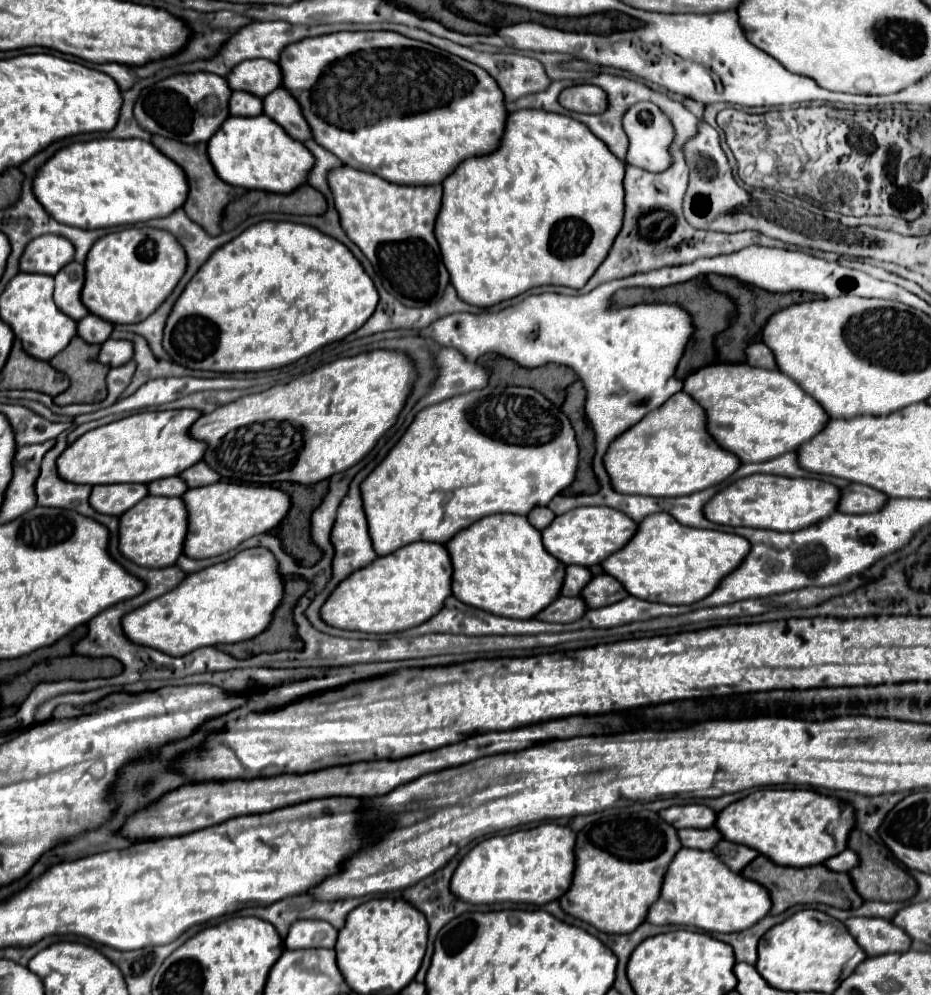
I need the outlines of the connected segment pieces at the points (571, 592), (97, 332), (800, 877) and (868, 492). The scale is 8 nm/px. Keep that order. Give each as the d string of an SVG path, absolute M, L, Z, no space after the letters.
M567 566L561 596L579 596L583 586L591 580L591 572L585 566Z
M87 314L77 322L77 334L89 344L103 344L111 336L111 332L113 324L95 314Z
M757 856L743 872L745 878L755 880L759 884L763 884L769 892L771 892L771 900L773 900L773 908L771 914L781 914L791 906L797 904L829 904L835 908L859 908L863 904L863 898L857 894L851 876L847 876L845 872L833 872L827 866L809 866L809 868L791 868L791 866L779 866L775 862L771 862L767 856Z
M849 484L841 488L841 500L837 510L845 514L869 514L883 508L887 496L865 484Z

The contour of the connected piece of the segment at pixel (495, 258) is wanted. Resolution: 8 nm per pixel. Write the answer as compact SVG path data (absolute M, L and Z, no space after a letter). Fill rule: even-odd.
M519 110L509 114L507 118L507 130L501 140L501 146L487 156L477 156L469 158L467 162L461 162L459 168L445 178L443 182L443 206L437 216L437 226L435 226L435 236L441 246L441 256L443 264L449 270L451 284L459 292L459 298L463 298L471 306L481 306L489 308L501 300L515 298L529 288L535 286L569 286L569 288L581 288L599 268L599 264L607 258L611 244L615 236L621 230L623 222L623 176L625 176L625 164L611 154L607 144L603 144L585 124L579 120L573 120L563 114L553 114L553 112L543 112L543 110Z

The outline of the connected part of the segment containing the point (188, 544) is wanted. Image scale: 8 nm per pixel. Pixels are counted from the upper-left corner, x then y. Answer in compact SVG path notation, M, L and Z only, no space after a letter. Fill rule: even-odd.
M203 460L183 470L181 478L191 488L181 496L189 516L183 554L195 560L225 554L235 546L239 546L243 540L273 530L287 516L291 506L289 496L281 490L267 486L241 486L241 484L219 482L219 474L213 472Z

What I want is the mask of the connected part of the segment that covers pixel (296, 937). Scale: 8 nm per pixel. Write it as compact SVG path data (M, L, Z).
M297 920L287 938L285 946L295 948L333 948L337 942L337 930L323 920Z

